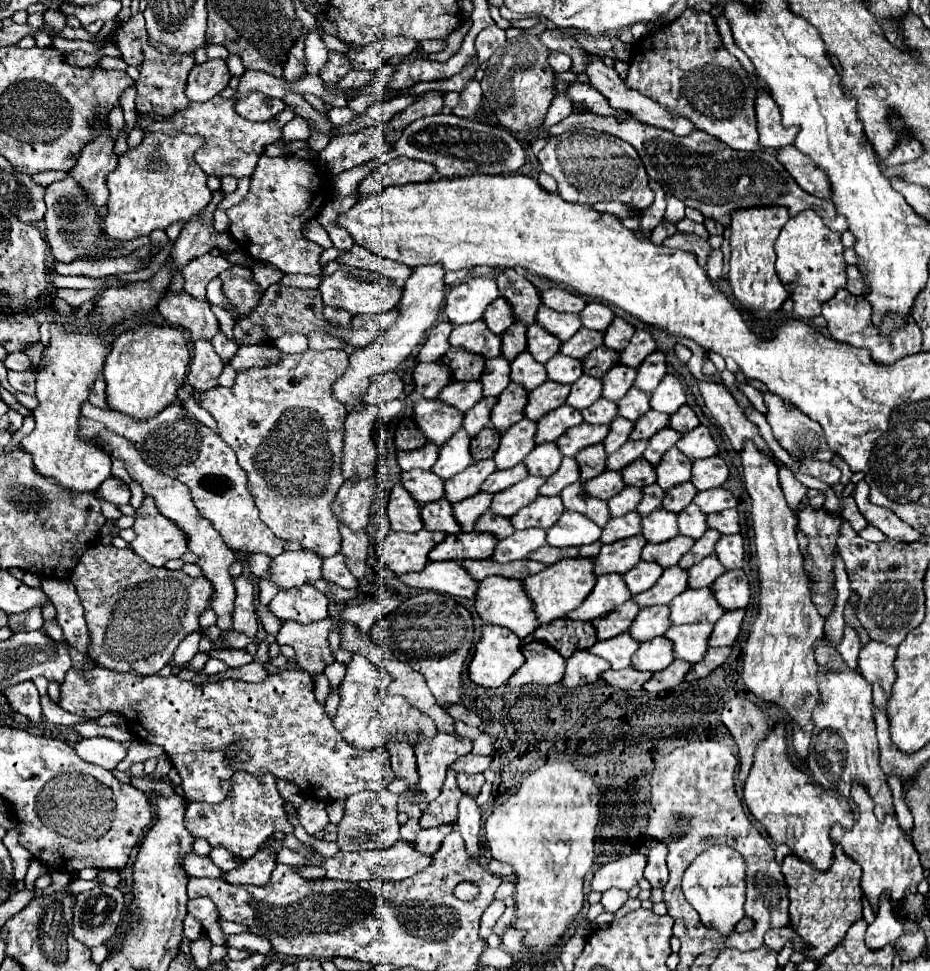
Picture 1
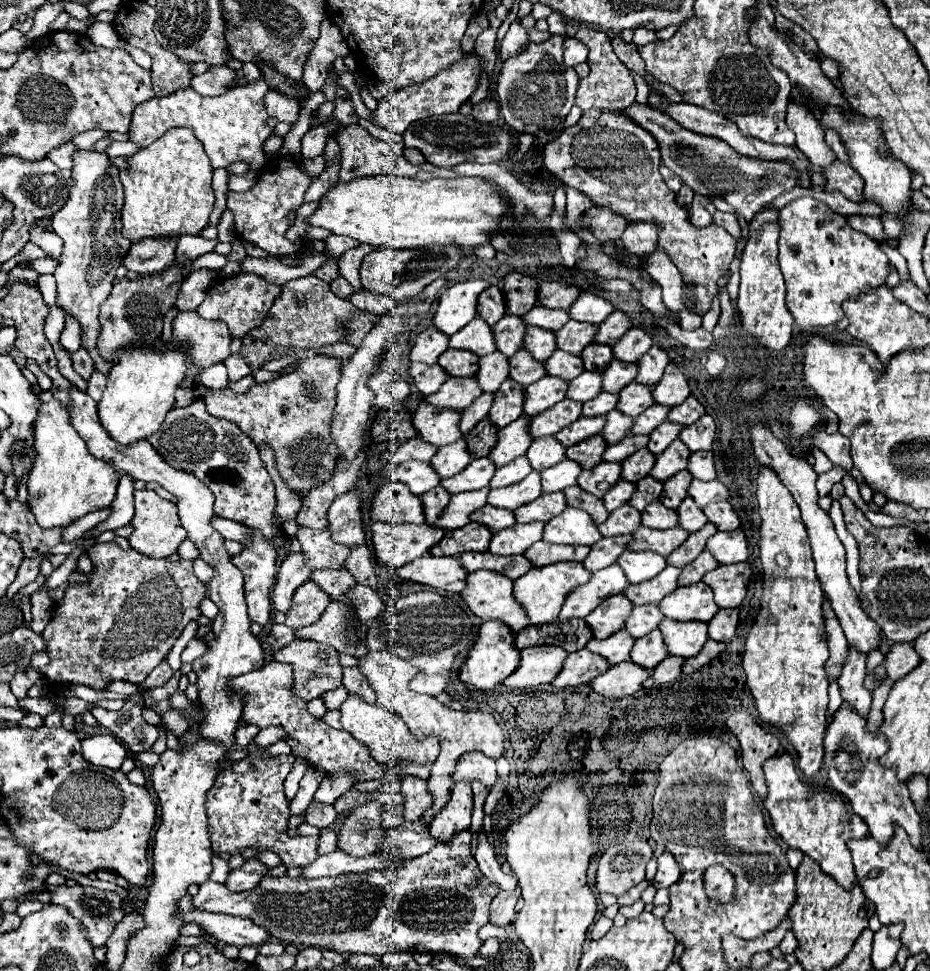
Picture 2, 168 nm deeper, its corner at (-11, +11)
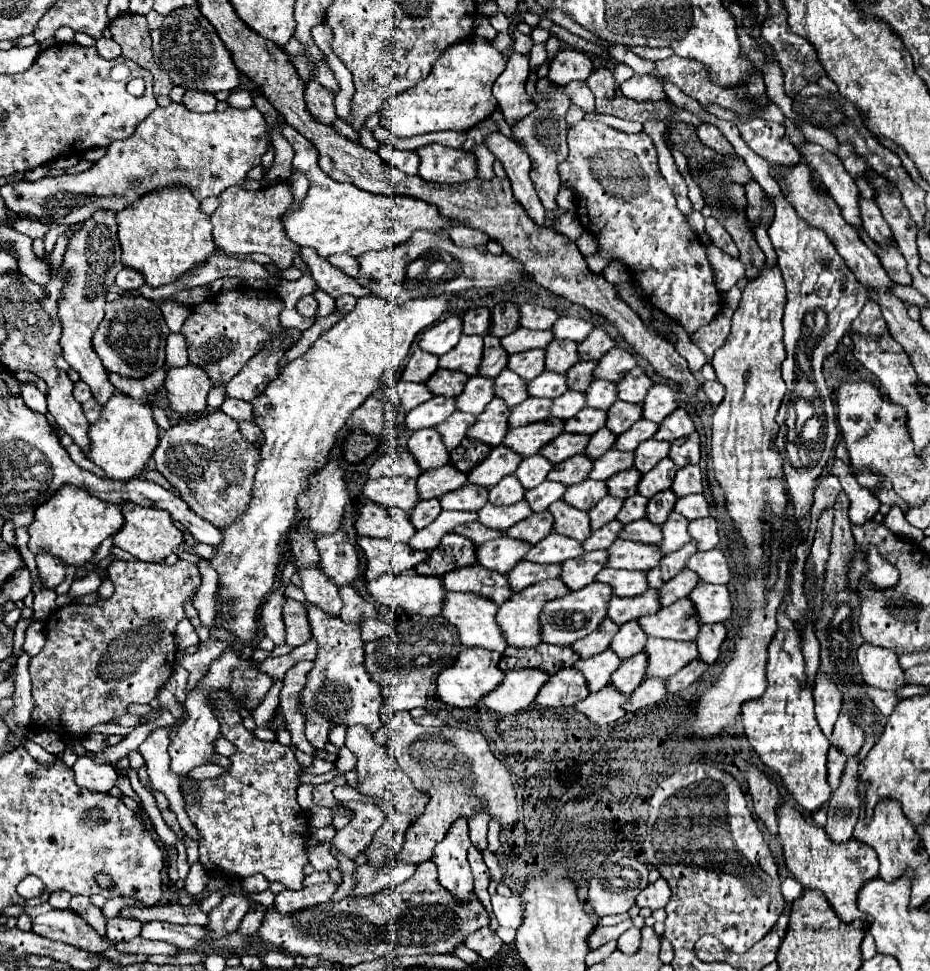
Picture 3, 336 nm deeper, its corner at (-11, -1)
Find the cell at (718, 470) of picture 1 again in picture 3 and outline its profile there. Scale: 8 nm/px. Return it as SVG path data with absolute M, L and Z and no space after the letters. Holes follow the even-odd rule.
M687 465L681 467L675 475L675 481L671 485L677 497L685 497L691 493L703 493L703 475L699 465Z

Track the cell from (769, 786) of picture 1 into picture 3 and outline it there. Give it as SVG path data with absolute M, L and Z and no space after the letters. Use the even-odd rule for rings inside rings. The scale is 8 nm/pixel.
M789 803L777 807L777 823L779 823L779 841L783 845L785 863L791 875L797 881L801 881L803 887L819 889L829 899L839 919L847 923L853 919L869 919L857 907L857 891L867 879L873 879L879 873L877 853L857 839L849 839L847 843L833 843L823 827L815 825L813 819L803 817Z

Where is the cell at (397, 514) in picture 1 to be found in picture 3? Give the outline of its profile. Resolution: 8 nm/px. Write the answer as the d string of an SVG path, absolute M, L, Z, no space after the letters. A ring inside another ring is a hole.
M365 503L361 507L359 519L355 521L355 529L359 535L379 539L385 537L401 543L407 543L415 535L415 527L411 525L409 513L379 503Z

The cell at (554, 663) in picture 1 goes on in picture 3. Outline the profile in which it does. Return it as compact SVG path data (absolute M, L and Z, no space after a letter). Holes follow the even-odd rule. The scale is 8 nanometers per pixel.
M511 669L507 671L503 685L483 697L483 705L497 713L515 713L527 709L549 677L551 675L545 669Z

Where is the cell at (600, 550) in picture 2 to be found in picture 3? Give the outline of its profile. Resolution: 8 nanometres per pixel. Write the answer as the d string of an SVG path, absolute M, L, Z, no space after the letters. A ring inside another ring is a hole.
M591 551L583 557L577 557L575 561L563 563L563 577L561 581L567 583L569 589L583 589L589 583L595 581L597 573L607 565L609 553L607 551Z

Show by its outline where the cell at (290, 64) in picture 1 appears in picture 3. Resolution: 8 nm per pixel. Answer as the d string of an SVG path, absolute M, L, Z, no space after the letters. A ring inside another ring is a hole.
M307 83L305 103L307 103L307 109L313 113L313 117L317 117L321 123L331 125L335 121L337 115L335 115L333 97L331 97L331 93L327 93L327 89L323 85Z

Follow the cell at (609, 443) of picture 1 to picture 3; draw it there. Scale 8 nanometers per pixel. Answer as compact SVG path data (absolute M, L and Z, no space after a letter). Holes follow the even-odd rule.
M603 427L603 429L599 429L599 433L591 435L591 441L587 445L587 455L595 461L601 455L605 455L609 449L613 449L615 441L617 441L617 435L611 433L607 427Z

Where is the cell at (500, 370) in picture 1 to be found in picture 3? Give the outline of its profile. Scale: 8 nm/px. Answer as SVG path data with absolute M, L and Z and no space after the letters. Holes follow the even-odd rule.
M481 375L471 377L467 381L463 393L457 397L457 409L469 411L473 415L483 413L483 409L487 409L487 405L495 397L493 387L495 387L495 379L491 379L491 377L481 377Z

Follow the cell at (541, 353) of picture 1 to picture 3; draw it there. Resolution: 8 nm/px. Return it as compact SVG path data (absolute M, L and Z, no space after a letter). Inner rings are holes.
M529 349L523 353L509 355L509 369L521 375L525 381L535 379L539 373L545 371L545 351L543 349Z

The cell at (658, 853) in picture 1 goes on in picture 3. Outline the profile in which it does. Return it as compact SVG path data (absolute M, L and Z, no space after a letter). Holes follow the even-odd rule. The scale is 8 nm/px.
M659 877L655 883L649 883L639 895L637 895L637 905L639 907L649 907L649 909L661 909L669 903L671 899L671 887L667 879Z

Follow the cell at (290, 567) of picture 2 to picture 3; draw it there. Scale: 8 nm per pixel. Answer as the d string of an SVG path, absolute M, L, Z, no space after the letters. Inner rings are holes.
M279 587L261 609L261 625L263 633L275 641L275 645L285 643L285 621L283 621L283 605L285 605L285 587Z

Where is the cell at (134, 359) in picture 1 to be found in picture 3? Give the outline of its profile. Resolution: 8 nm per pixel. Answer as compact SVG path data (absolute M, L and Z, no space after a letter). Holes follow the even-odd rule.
M113 393L111 399L101 407L101 417L95 425L89 429L91 439L91 451L87 457L99 465L109 479L117 481L129 481L135 475L139 475L147 461L153 455L153 449L159 445L159 427L153 419L153 405L135 399L127 393Z

